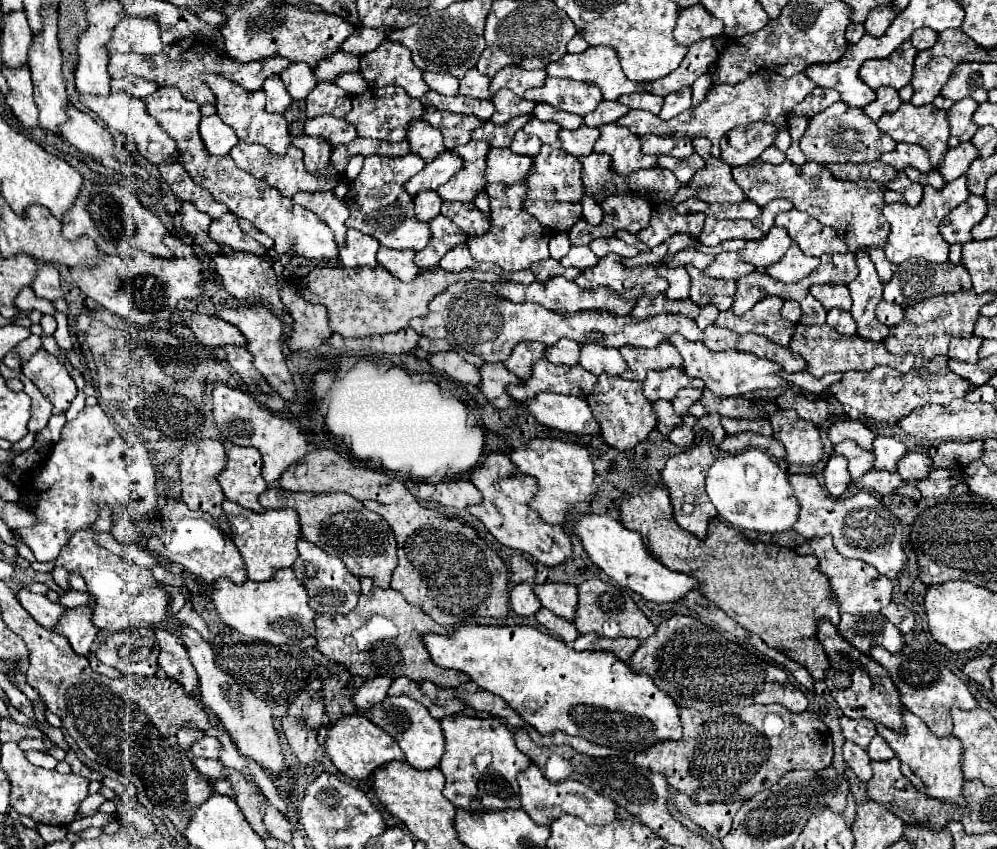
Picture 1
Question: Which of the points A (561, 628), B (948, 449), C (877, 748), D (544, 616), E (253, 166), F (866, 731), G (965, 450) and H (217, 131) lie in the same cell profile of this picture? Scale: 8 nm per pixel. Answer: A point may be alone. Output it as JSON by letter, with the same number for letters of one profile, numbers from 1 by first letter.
{"A":1,"B":2,"C":3,"D":1,"E":4,"F":5,"G":2,"H":6}

